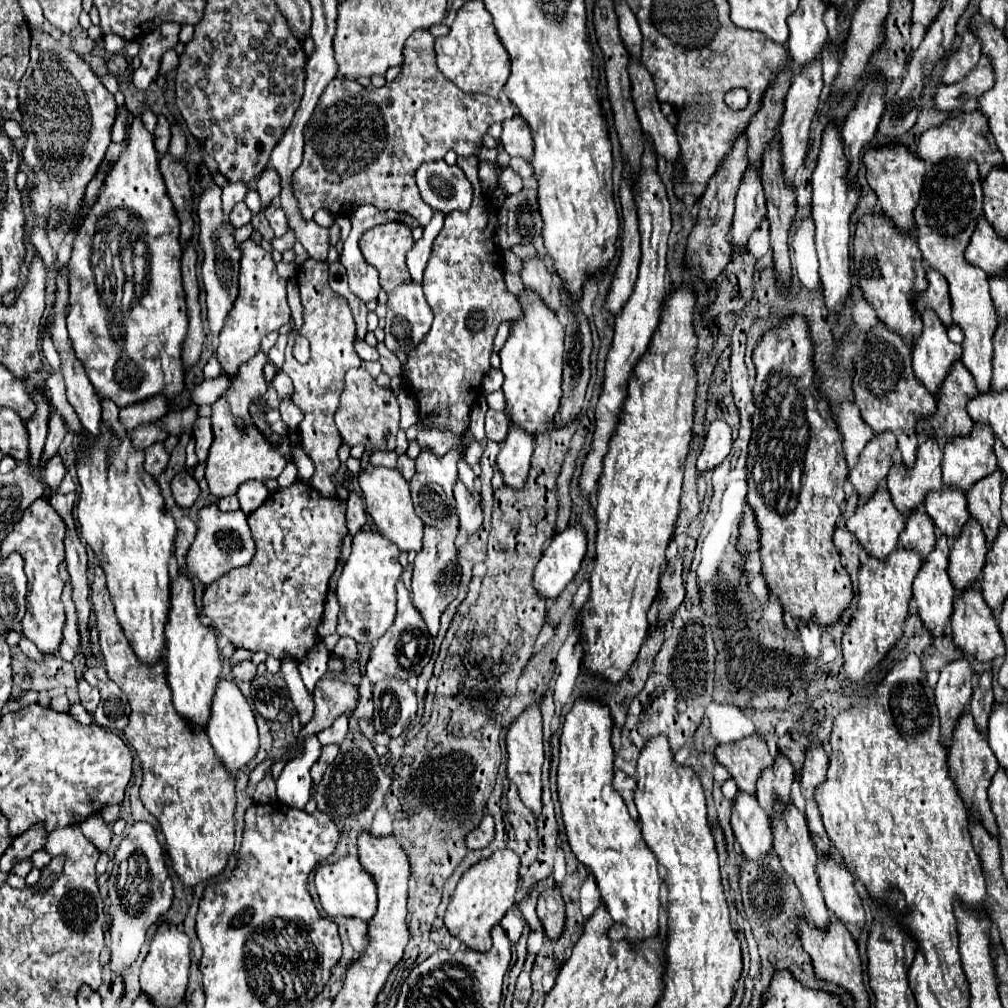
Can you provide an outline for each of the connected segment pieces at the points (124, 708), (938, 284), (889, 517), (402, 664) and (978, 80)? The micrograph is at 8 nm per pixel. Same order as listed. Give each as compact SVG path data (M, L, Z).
M103 665L87 667L83 673L83 679L101 691L101 703L99 703L97 711L93 713L95 723L109 731L115 731L115 733L123 731L127 725L129 711L131 711L125 693L107 677Z
M929 269L927 271L927 281L929 281L929 287L927 287L925 295L917 297L917 303L921 305L921 313L925 309L931 309L931 311L935 311L939 315L939 319L943 321L945 327L951 327L953 325L951 299L949 299L945 277L941 277L941 275L937 275L937 271Z
M881 485L877 493L847 519L847 529L857 537L867 555L885 561L897 549L905 521L903 515L897 515L893 503L889 503L889 491Z
M399 581L397 583L397 617L395 623L387 629L387 633L375 641L371 649L371 657L365 665L365 675L369 681L381 681L385 677L399 677L399 679L409 679L413 675L419 675L421 669L429 663L433 653L433 637L429 635L429 629L419 613L419 609L413 605L409 591L405 585Z
M981 55L977 67L963 79L961 83L955 85L939 85L937 87L937 97L935 97L935 107L937 109L961 109L969 101L979 101L979 97L993 87L993 67L991 59L987 55Z

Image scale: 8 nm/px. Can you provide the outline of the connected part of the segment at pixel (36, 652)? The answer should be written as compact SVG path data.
M23 634L19 642L19 647L22 653L36 662L42 661L45 658L45 655L37 648L37 646Z

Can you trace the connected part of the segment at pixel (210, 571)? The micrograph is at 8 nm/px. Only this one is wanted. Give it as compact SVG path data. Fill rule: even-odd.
M209 503L199 509L199 523L197 523L197 535L193 545L187 551L187 569L193 577L197 577L203 585L213 583L217 577L221 577L225 571L233 567L247 565L253 557L255 543L247 525L247 515L237 511L221 511L217 503Z

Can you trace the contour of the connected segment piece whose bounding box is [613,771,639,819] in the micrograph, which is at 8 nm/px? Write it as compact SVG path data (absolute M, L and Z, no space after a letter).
M615 771L613 787L615 787L615 791L623 797L625 805L627 805L627 809L629 809L629 815L631 815L633 819L639 819L639 813L637 813L637 809L635 809L635 801L633 801L633 795L635 795L635 789L637 789L635 779L629 777L629 775L625 775L623 771Z

